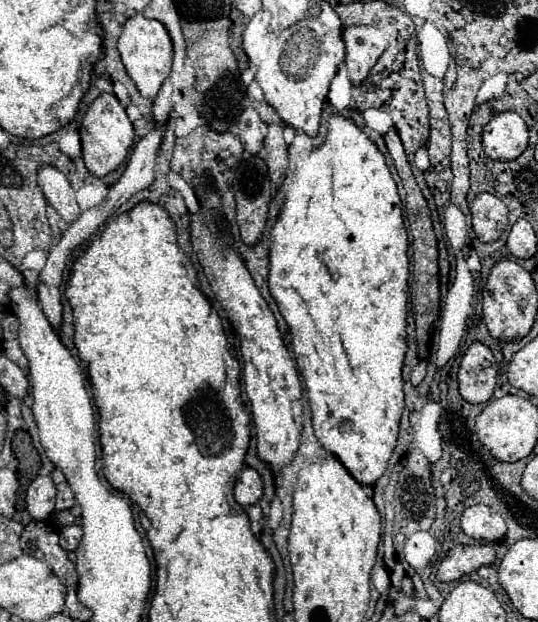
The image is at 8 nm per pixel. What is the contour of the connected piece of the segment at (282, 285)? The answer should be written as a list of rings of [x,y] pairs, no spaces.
[[[331,117],[329,119],[329,135],[325,145],[315,149],[303,163],[299,163],[295,177],[291,181],[285,209],[277,221],[277,225],[271,231],[271,271],[269,271],[269,289],[273,299],[279,305],[279,311],[283,319],[287,321],[291,335],[293,335],[293,353],[299,367],[299,373],[305,379],[305,389],[313,413],[313,429],[315,437],[321,443],[321,447],[331,453],[347,471],[351,477],[355,477],[361,485],[373,485],[377,483],[391,459],[391,453],[397,445],[399,435],[399,421],[405,407],[403,399],[403,359],[405,359],[405,325],[407,325],[407,279],[409,279],[409,261],[407,261],[407,233],[401,217],[401,199],[397,195],[395,181],[391,179],[391,173],[385,165],[385,159],[377,145],[351,121],[343,117]]]

